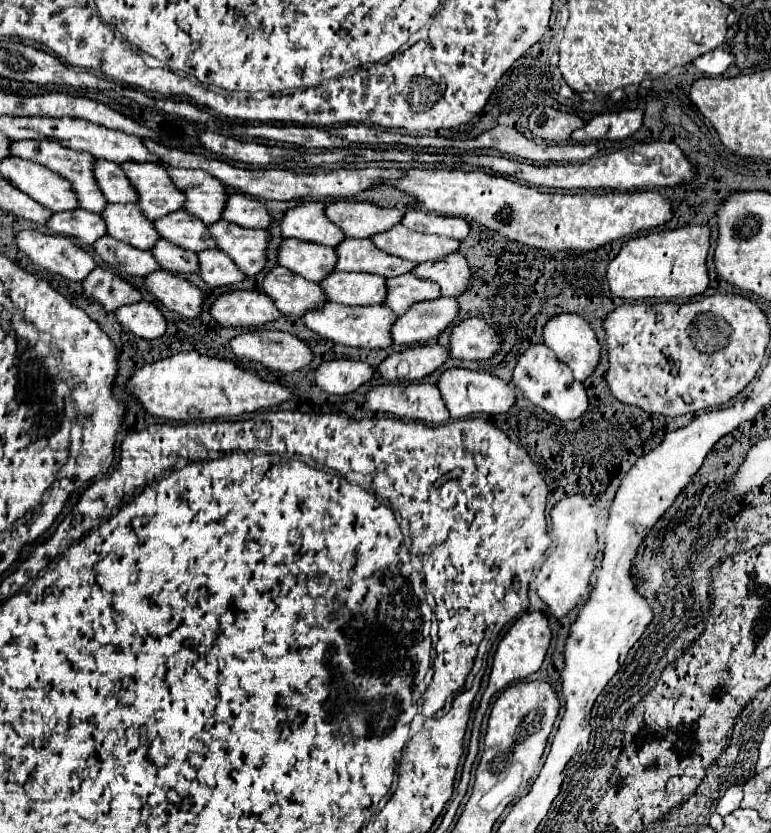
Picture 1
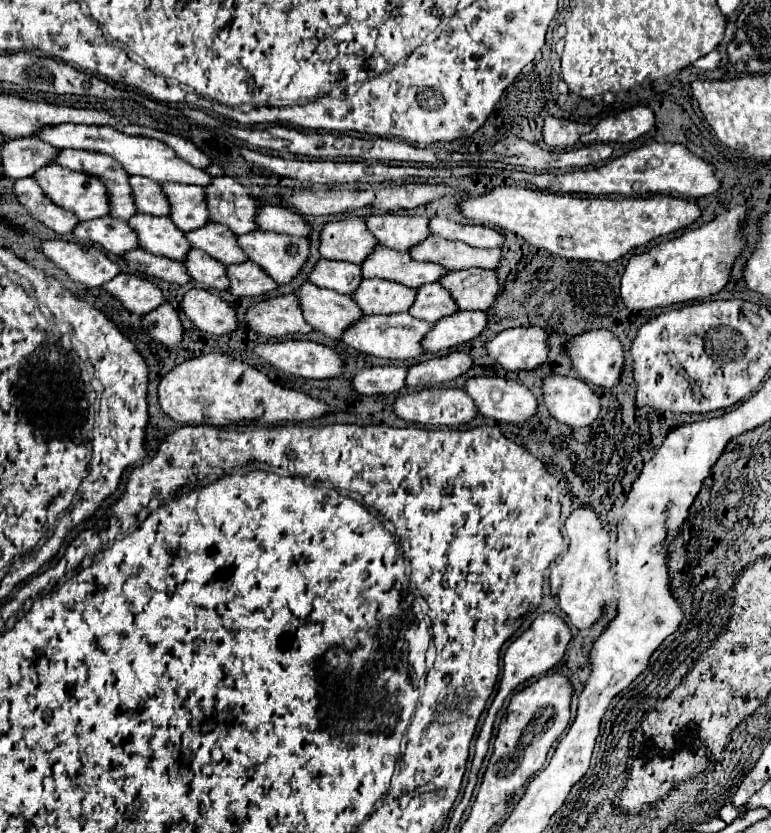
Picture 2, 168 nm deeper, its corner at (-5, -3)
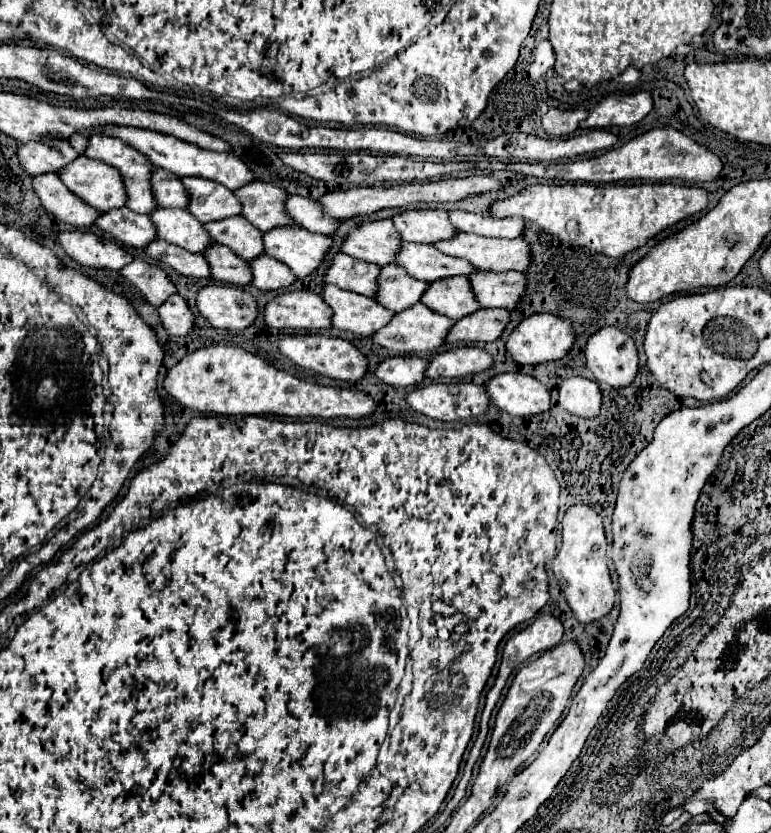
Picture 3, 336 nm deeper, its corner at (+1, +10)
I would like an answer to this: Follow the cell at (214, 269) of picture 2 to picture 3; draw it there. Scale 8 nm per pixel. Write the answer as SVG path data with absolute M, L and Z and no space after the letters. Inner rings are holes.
M212 243L204 249L204 259L210 267L210 275L216 281L234 283L234 285L248 285L250 283L250 269L244 259L234 255L228 247Z

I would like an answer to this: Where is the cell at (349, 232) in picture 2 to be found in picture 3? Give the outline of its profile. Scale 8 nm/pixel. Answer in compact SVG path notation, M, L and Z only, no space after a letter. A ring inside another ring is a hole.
M390 219L364 221L344 237L340 251L354 259L370 261L384 267L386 263L394 261L394 251L398 251L398 243L402 243L402 239L394 231Z

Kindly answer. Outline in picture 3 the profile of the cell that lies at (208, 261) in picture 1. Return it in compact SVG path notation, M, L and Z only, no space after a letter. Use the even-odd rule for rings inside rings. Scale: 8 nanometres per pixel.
M266 253L256 259L250 259L248 263L250 263L250 271L252 271L252 285L258 289L264 289L264 291L280 289L280 287L288 287L296 281L292 271L284 263L276 261L274 257L270 257Z

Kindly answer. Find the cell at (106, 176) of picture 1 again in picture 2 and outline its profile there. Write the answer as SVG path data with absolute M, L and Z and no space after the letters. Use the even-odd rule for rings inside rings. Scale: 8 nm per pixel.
M130 176L130 186L134 190L136 210L152 216L168 216L168 198L158 182L148 180L144 176Z

